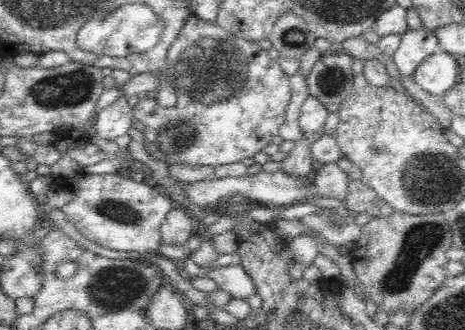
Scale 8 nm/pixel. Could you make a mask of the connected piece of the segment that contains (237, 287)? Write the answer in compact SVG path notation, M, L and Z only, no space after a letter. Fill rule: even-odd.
M238 265L214 269L207 277L214 280L218 288L228 291L232 297L241 300L248 301L252 295L257 293L252 277Z

